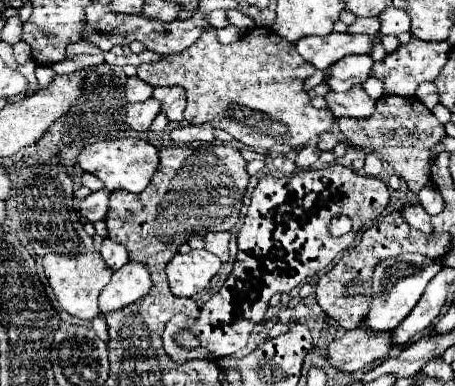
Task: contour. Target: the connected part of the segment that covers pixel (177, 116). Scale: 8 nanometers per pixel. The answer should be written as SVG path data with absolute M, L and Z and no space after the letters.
M155 88L153 98L157 98L161 102L161 112L171 122L181 122L183 120L185 92L181 92L181 88Z

